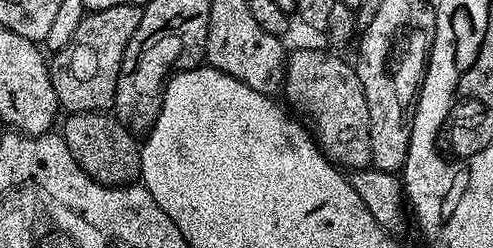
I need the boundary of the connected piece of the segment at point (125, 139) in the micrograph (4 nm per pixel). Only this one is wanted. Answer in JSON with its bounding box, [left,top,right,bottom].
[62,111,140,185]

